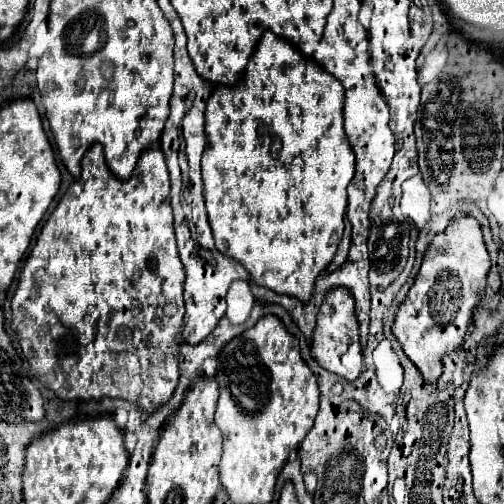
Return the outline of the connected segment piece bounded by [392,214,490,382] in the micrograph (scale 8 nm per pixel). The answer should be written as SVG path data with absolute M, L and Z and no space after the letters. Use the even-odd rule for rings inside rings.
M460 214L442 234L430 242L414 286L396 312L392 334L406 356L422 372L424 380L436 382L442 376L442 358L464 346L474 308L480 304L490 272L490 256L482 240L480 224Z

